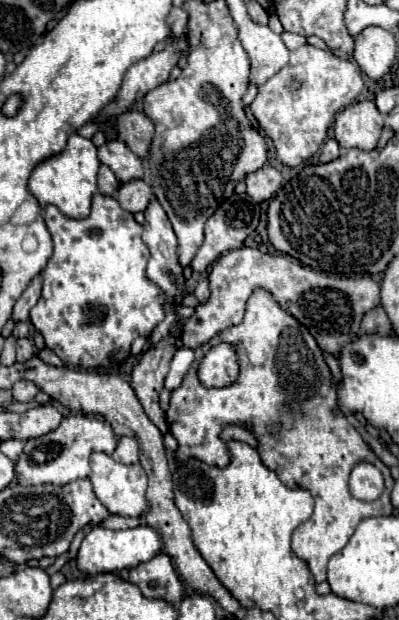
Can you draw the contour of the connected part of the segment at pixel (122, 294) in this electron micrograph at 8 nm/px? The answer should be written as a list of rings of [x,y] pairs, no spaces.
[[[96,194],[94,200],[92,200],[92,212],[88,218],[84,220],[72,220],[68,216],[64,216],[56,206],[46,206],[44,208],[44,222],[52,234],[52,240],[54,240],[54,254],[52,254],[52,260],[48,262],[46,270],[42,272],[42,288],[44,288],[44,294],[40,296],[38,304],[30,310],[30,320],[34,324],[34,328],[44,336],[44,342],[46,342],[46,348],[50,348],[62,362],[66,362],[68,366],[80,366],[80,368],[112,368],[120,362],[124,362],[130,354],[130,344],[134,338],[138,336],[148,336],[152,332],[152,328],[164,318],[164,294],[160,292],[160,288],[156,288],[156,284],[152,284],[146,276],[146,264],[148,264],[148,248],[146,244],[142,242],[142,226],[134,220],[134,216],[130,212],[126,212],[124,208],[120,208],[120,204],[112,198],[112,196],[102,196],[102,194]]]

